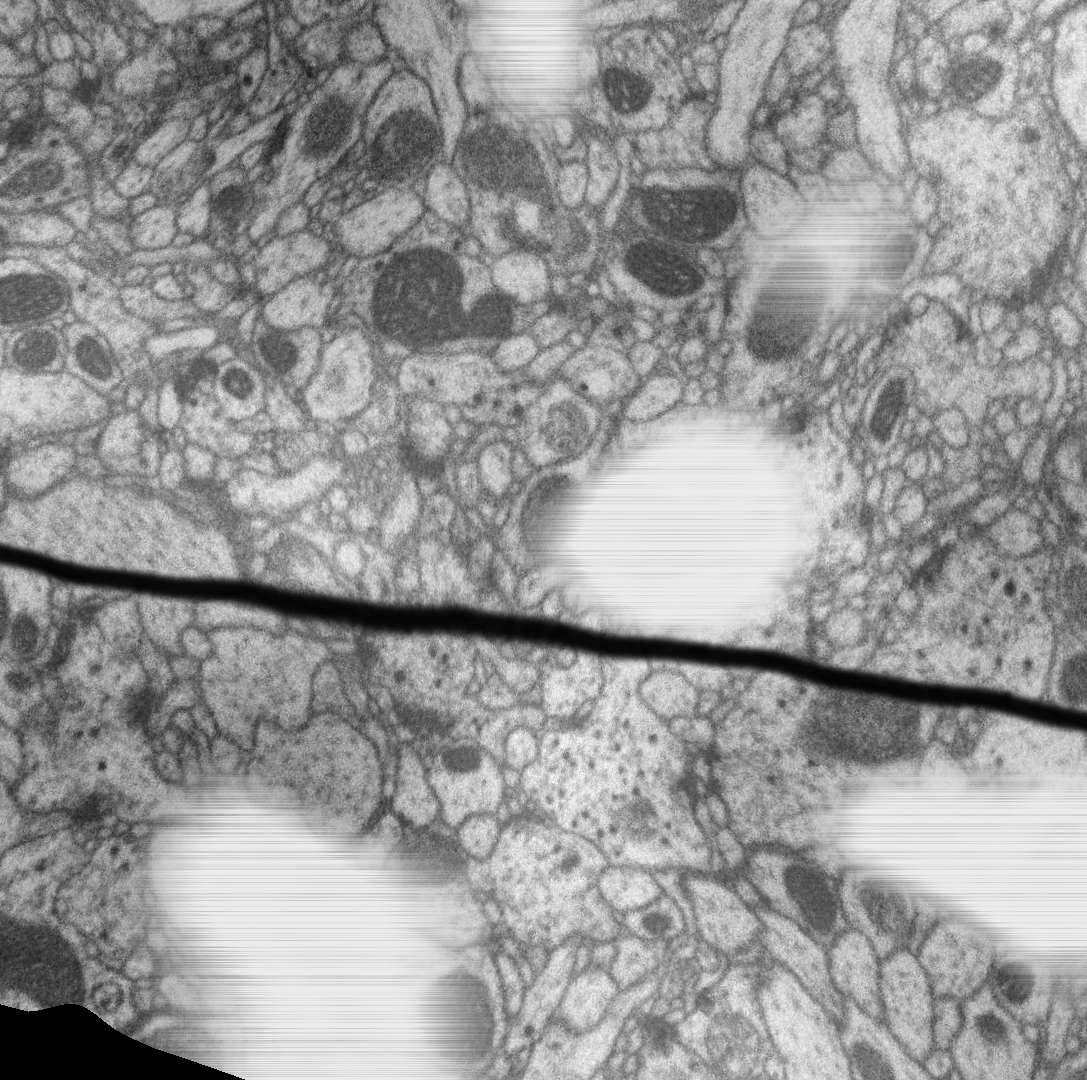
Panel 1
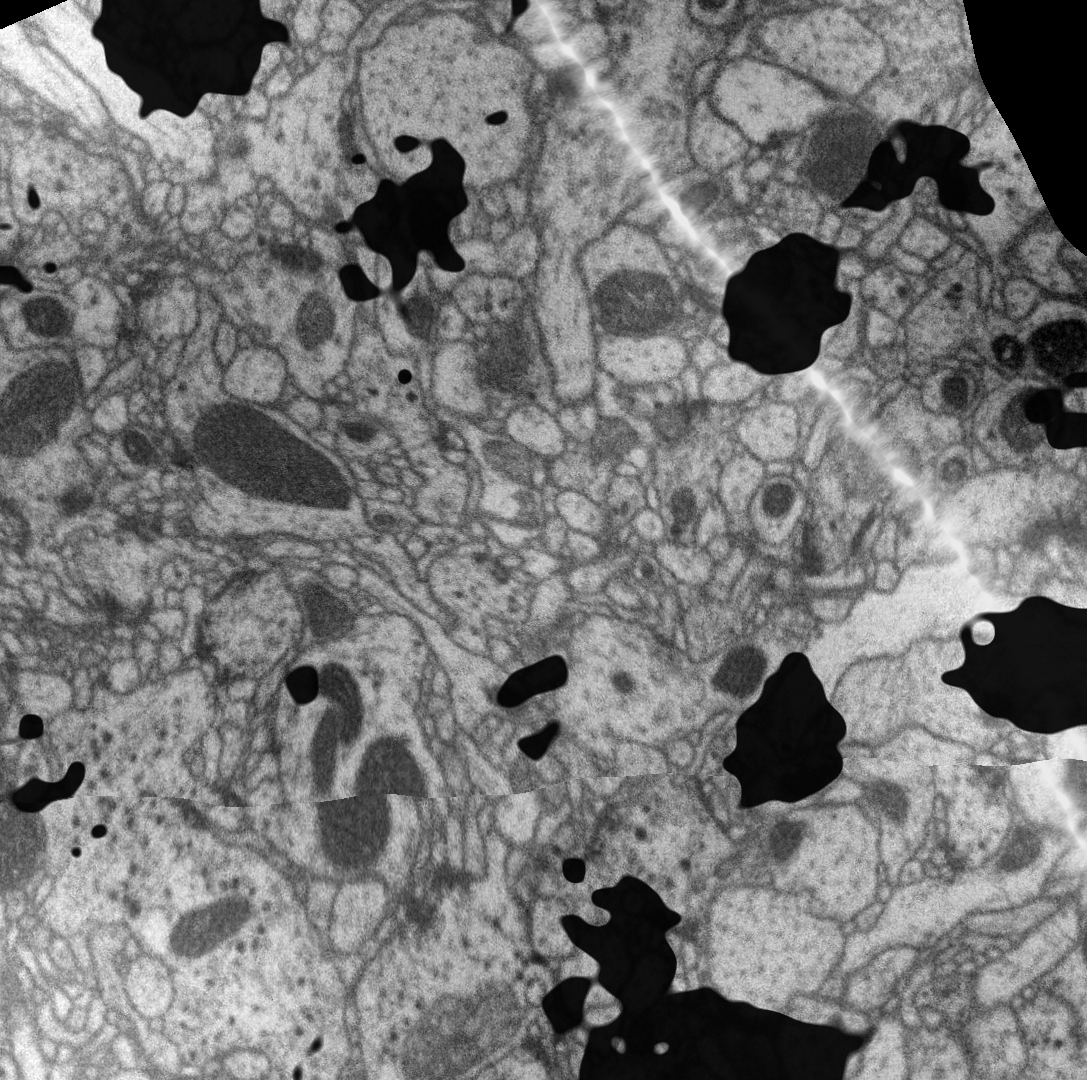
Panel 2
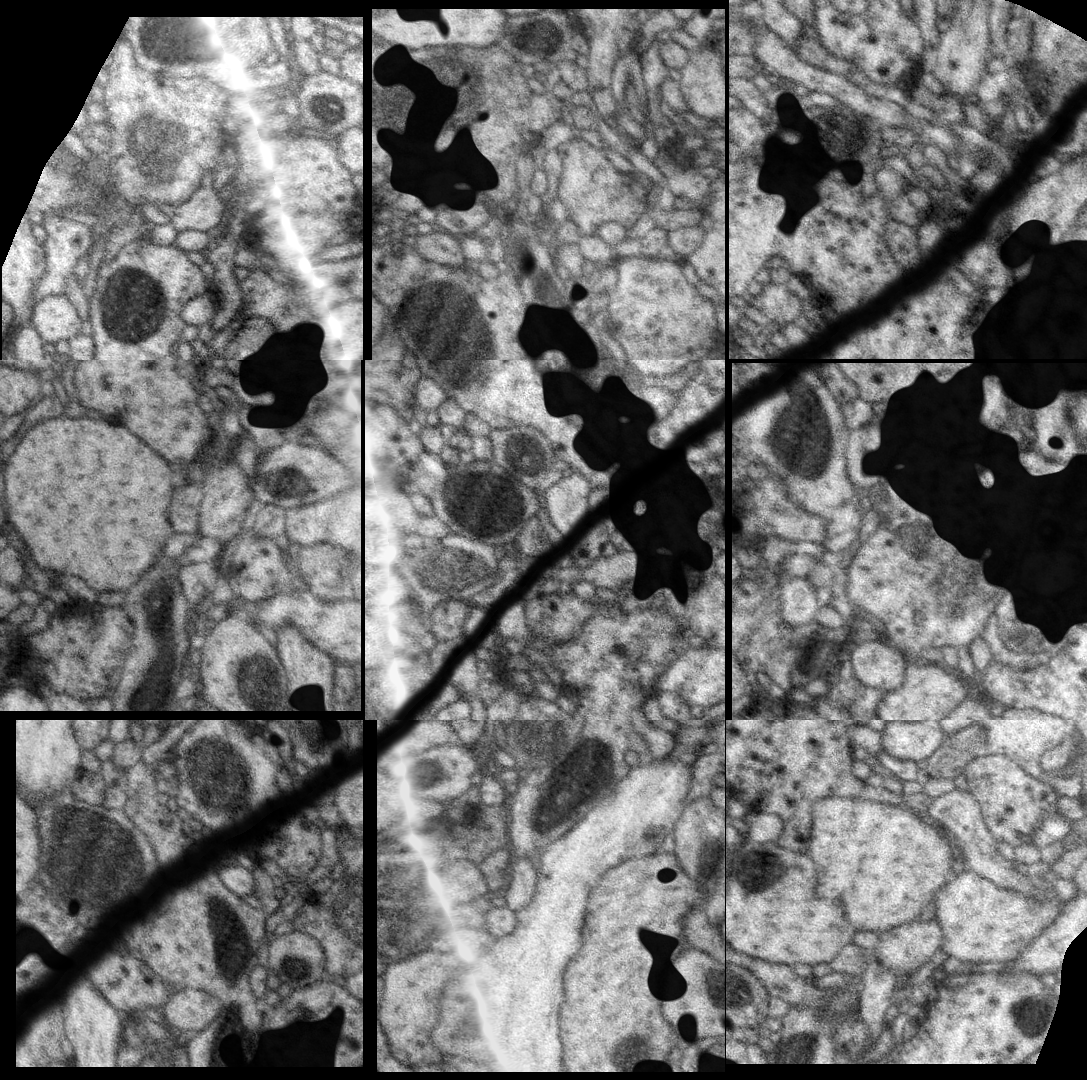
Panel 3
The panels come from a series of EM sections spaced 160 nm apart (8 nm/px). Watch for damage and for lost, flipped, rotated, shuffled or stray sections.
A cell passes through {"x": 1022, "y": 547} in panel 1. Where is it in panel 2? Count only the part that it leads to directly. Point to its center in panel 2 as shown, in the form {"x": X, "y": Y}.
{"x": 43, "y": 695}

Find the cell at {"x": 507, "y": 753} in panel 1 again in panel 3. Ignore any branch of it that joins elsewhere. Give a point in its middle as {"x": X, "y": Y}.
{"x": 876, "y": 664}

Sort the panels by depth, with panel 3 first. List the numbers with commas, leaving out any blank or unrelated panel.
3, 2, 1

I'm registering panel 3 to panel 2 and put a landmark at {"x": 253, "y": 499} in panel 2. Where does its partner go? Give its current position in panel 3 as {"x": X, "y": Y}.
{"x": 507, "y": 327}

